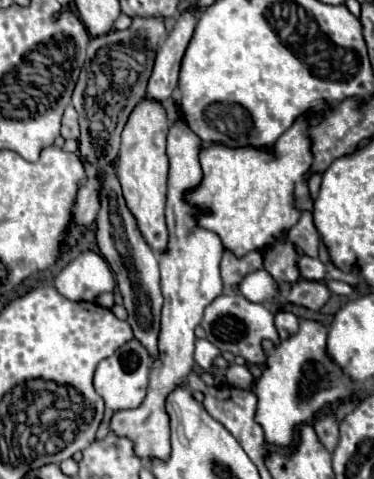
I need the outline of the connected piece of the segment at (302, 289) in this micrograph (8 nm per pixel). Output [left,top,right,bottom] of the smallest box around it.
[287,279,331,311]

